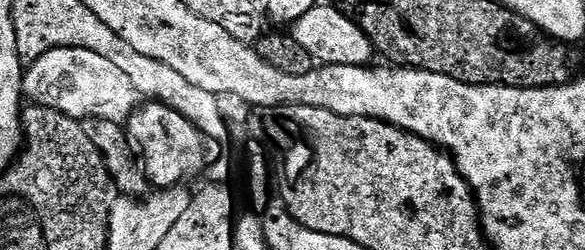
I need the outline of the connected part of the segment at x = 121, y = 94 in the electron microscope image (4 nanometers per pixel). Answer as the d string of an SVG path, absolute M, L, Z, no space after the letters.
M51 49L24 70L23 96L33 105L50 107L77 119L127 122L141 104L130 75L110 59L85 49Z

